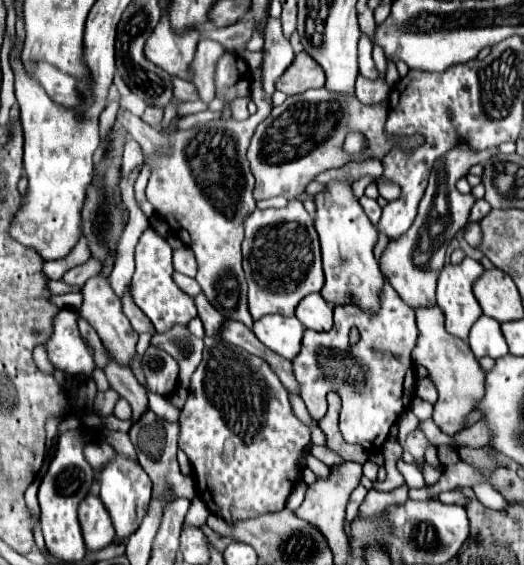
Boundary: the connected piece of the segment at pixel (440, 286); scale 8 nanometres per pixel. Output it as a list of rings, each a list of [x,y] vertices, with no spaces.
[[[465,257],[459,265],[453,265],[453,263],[445,263],[441,275],[439,275],[439,281],[437,281],[437,305],[441,305],[443,313],[445,313],[445,329],[467,341],[467,335],[469,335],[469,329],[471,325],[477,321],[477,317],[481,317],[481,307],[471,291],[471,285],[473,281],[483,273],[483,267],[479,261],[471,259],[471,257]]]

